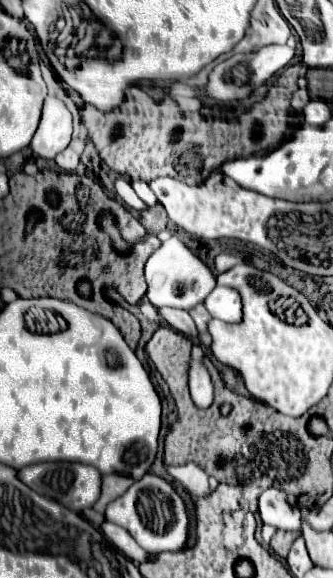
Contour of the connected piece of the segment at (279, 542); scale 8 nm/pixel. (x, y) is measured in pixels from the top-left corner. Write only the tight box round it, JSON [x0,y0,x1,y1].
[270,533,300,557]

